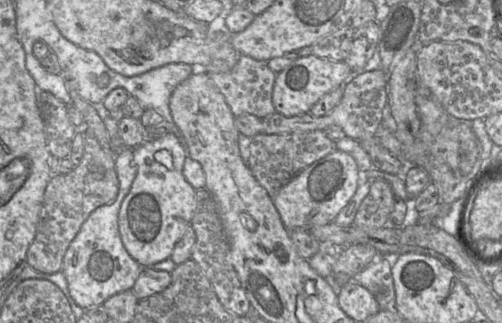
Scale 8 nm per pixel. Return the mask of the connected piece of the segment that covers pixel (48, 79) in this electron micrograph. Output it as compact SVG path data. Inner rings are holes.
M33 52L25 53L26 67L35 81L38 91L51 92L67 106L72 105L72 98L65 86L64 77L48 73L34 56Z

